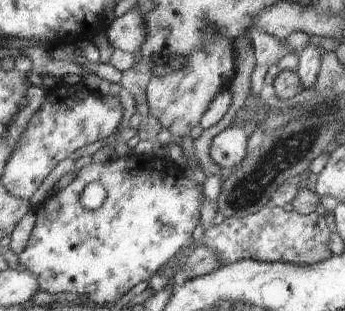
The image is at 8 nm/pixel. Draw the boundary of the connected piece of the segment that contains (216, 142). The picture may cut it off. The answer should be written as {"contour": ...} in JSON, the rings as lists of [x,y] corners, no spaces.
{"contour":[[[231,125],[214,137],[210,154],[215,165],[226,174],[234,171],[246,158],[248,132]]]}

